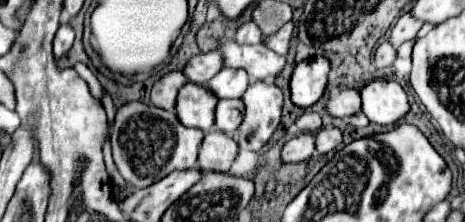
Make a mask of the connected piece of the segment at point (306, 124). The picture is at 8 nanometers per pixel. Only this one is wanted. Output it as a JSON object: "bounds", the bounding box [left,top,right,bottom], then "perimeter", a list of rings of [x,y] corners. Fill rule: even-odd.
{"bounds":[295,113,323,133],"perimeter":[[[303,113],[299,119],[297,119],[297,123],[295,123],[297,127],[299,127],[299,131],[309,131],[309,133],[313,133],[313,131],[317,131],[321,125],[323,125],[323,121],[321,121],[321,117],[317,115],[317,113]]]}

